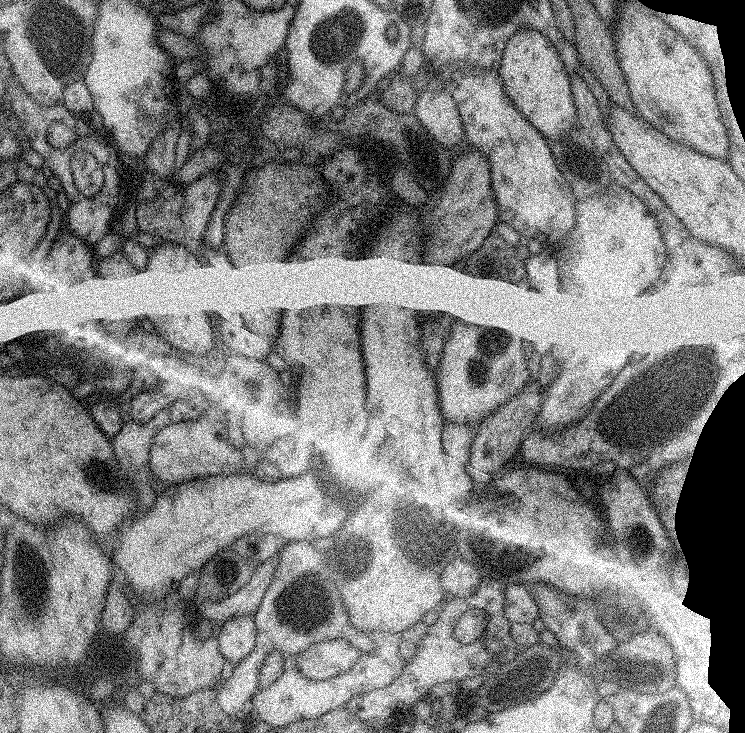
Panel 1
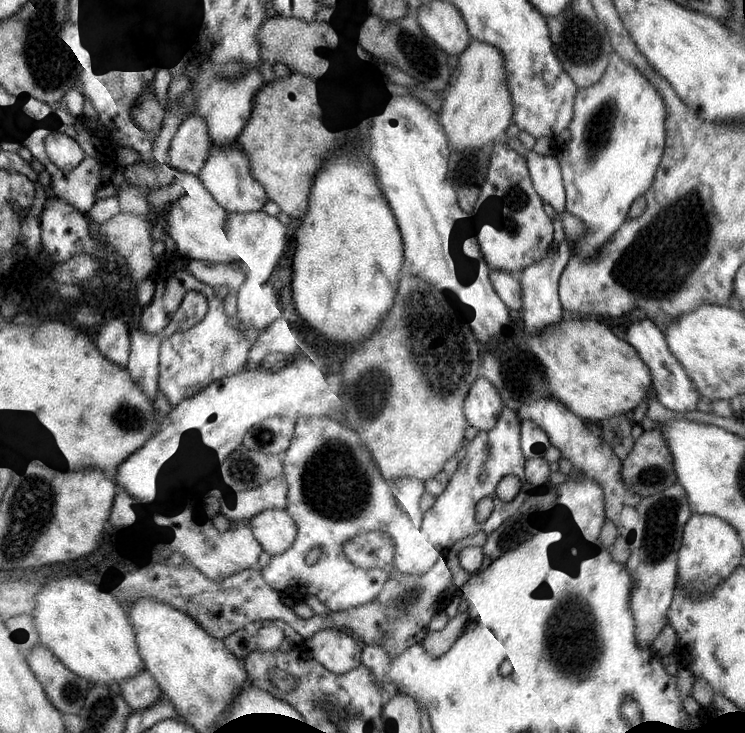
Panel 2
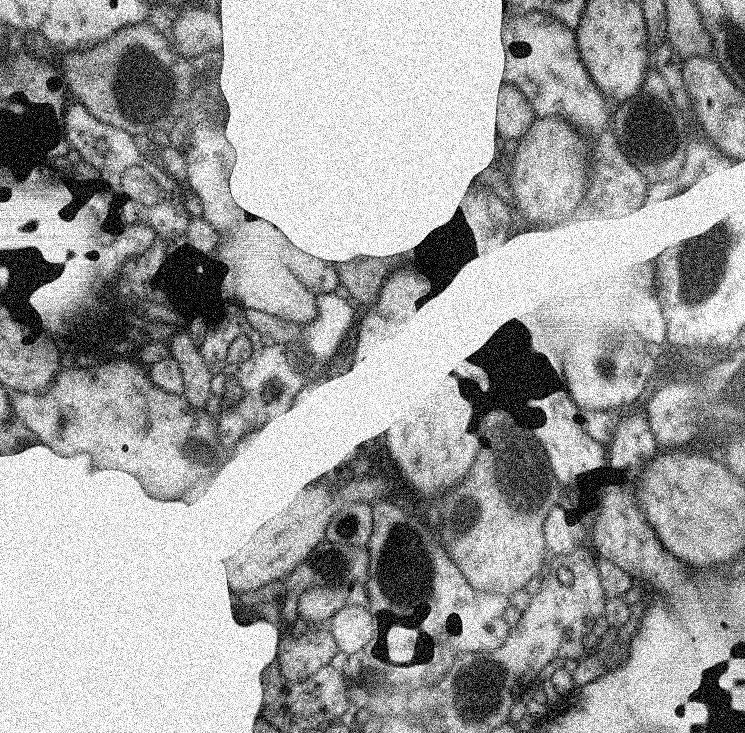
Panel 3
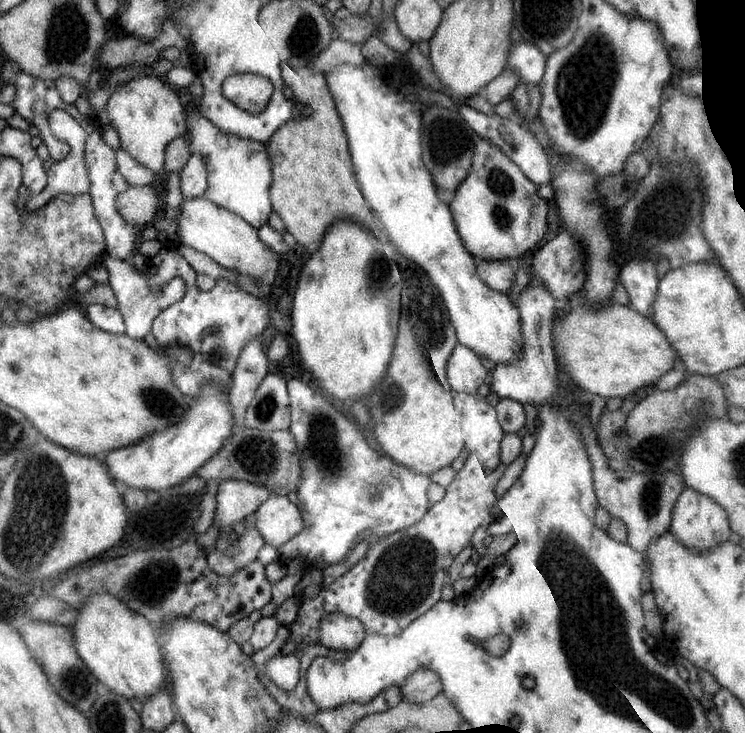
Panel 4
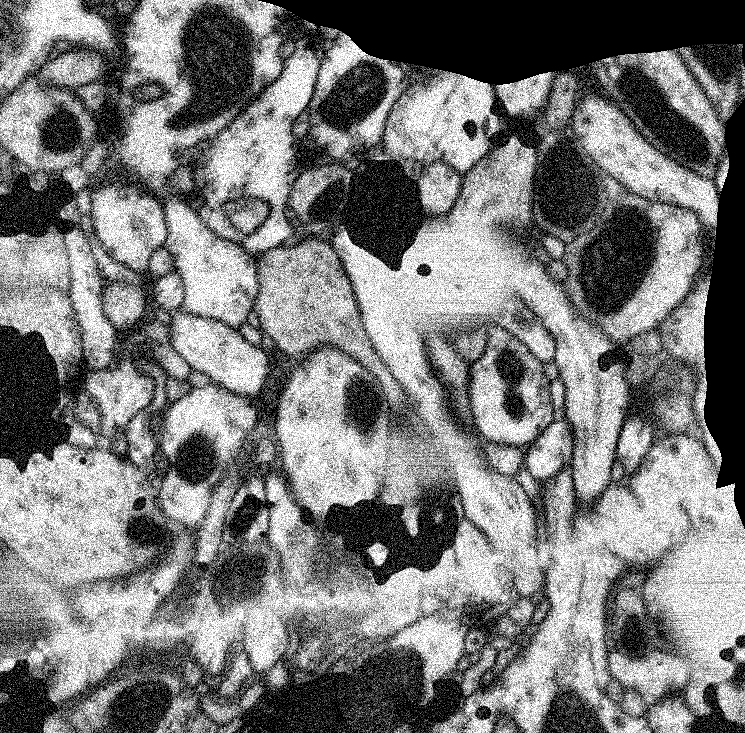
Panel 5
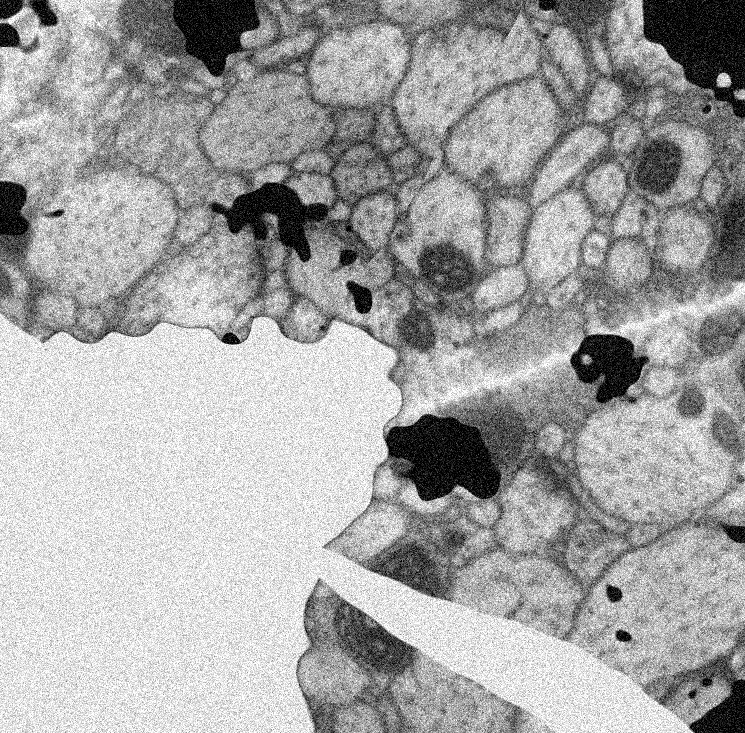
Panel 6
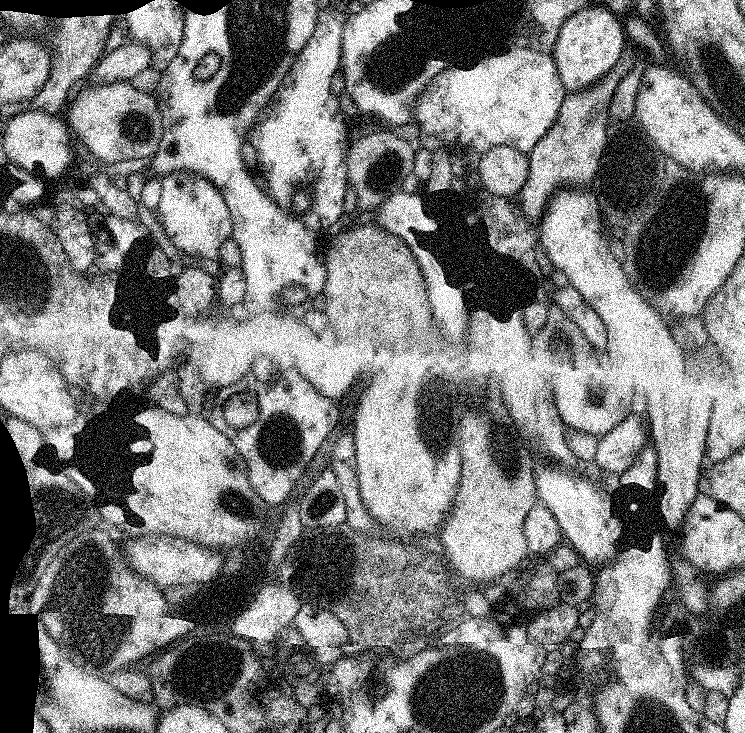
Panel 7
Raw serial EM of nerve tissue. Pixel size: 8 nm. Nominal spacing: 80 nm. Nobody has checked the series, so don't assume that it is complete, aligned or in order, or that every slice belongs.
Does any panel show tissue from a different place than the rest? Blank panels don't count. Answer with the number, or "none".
6

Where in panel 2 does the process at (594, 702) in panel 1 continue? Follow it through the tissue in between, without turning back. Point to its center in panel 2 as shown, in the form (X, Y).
(560, 651)

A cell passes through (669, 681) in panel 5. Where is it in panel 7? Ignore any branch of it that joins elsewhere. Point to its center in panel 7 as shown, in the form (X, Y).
(725, 680)

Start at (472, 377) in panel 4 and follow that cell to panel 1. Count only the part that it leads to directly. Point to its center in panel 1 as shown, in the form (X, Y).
(461, 578)

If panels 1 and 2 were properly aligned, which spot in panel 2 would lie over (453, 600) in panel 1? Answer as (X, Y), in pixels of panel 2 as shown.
(472, 441)

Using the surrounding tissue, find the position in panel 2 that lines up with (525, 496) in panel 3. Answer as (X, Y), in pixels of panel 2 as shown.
(449, 366)

